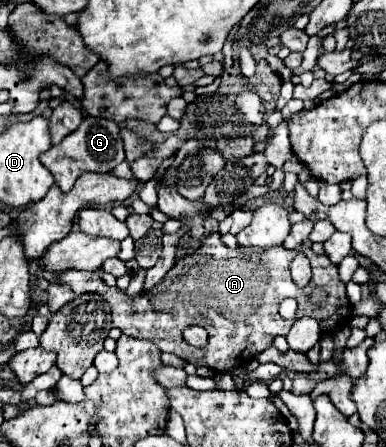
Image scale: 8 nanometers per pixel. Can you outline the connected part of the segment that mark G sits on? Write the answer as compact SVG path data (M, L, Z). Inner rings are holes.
M86 116L78 130L68 134L62 142L54 144L40 156L40 162L52 172L56 184L68 192L82 172L110 172L124 160L124 146L120 140L120 128L112 120Z

